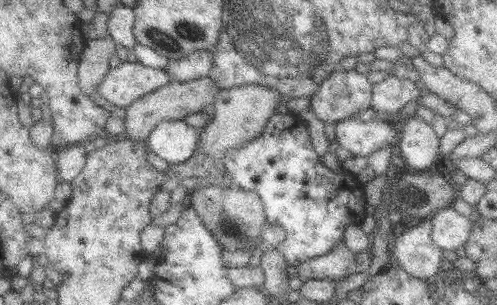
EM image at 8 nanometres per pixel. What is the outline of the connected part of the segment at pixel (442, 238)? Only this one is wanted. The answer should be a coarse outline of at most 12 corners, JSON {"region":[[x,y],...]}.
{"region":[[440,209],[432,238],[444,250],[466,247],[471,216]]}

